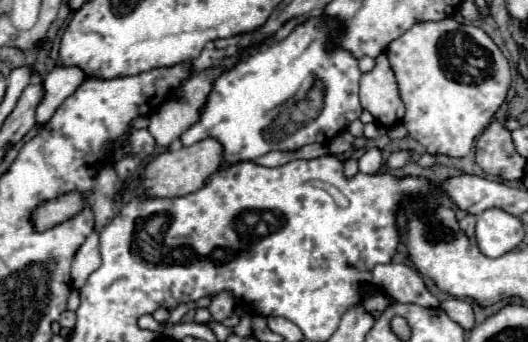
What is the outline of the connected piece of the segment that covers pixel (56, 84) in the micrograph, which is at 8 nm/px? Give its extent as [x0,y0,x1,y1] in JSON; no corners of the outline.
[36,65,86,125]

